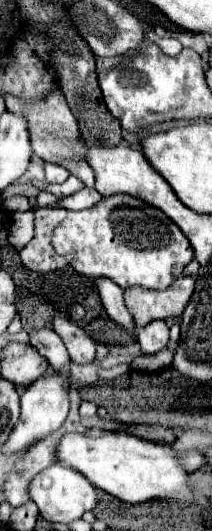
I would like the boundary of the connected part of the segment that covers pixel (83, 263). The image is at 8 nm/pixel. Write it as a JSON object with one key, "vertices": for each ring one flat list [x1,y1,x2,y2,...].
{"vertices":[[127,194,101,198,99,204,87,210,79,210,79,212,69,210,67,218,55,228,51,242,55,252,59,252,59,256,73,254,69,266,75,272,89,278,109,278,115,284,119,284,123,290,133,286,141,286,145,290,165,290,171,286,173,280,181,276,183,268,193,260,193,248,189,240,183,236,183,232,161,210]]}

